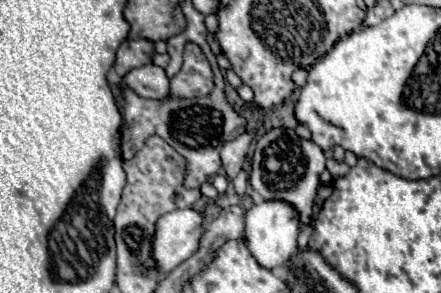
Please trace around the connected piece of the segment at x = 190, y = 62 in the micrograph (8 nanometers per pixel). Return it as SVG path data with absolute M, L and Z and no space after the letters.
M188 42L184 48L184 64L170 80L170 96L206 96L212 90L212 84L212 70L206 56L196 44Z

